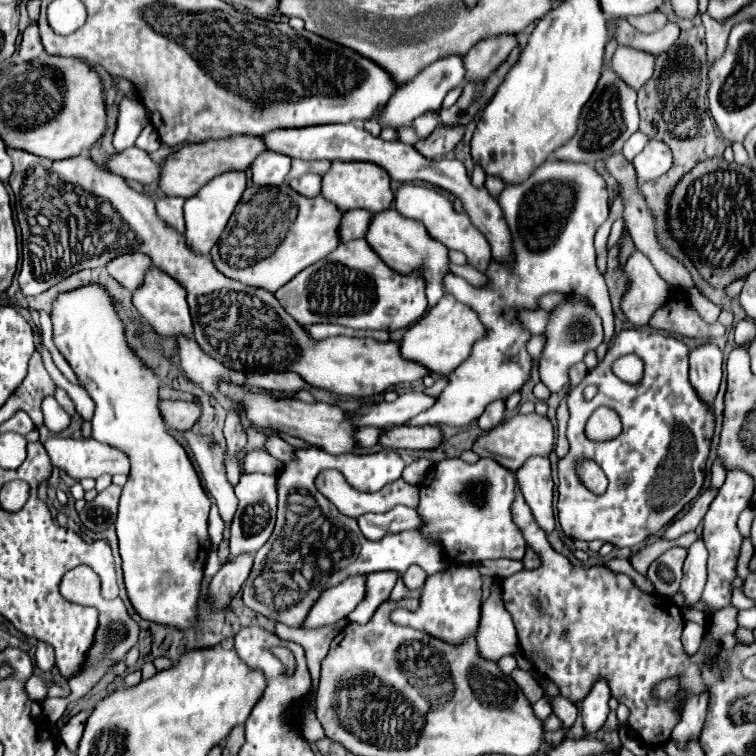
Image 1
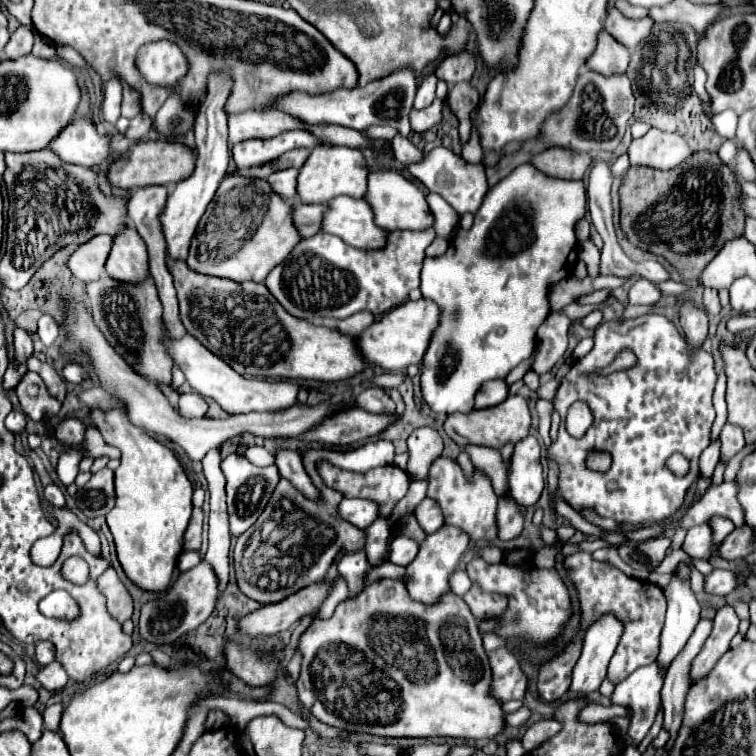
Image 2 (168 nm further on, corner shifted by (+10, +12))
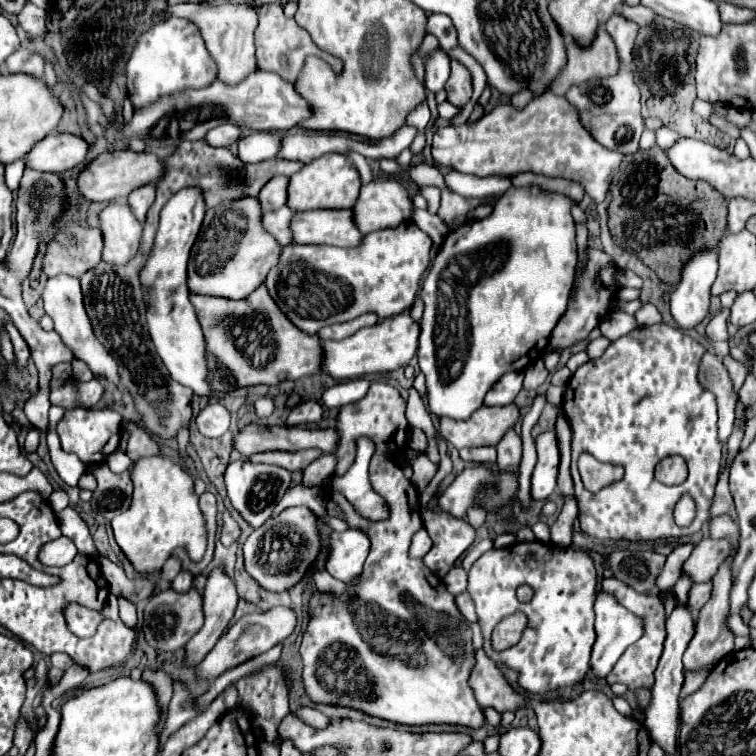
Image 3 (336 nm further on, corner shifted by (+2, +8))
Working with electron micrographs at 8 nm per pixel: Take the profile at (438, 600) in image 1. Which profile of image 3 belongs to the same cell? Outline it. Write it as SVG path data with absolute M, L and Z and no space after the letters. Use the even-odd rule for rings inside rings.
M424 506L422 520L434 542L432 550L424 556L424 564L430 572L446 576L446 572L454 566L462 552L474 542L476 530L470 526L470 522L440 512L438 508L428 510Z

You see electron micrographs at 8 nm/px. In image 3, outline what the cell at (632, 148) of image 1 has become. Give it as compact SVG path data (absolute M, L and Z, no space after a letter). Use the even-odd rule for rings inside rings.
M661 127L656 131L656 143L661 148L667 150L671 148L679 139L680 135L666 127Z

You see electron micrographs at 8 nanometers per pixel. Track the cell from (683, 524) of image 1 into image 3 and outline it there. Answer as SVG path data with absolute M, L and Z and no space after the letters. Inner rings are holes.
M706 352L702 358L698 378L700 384L712 390L718 398L718 440L726 444L734 428L734 404L738 400L738 394L732 390L732 382L724 364L710 352Z

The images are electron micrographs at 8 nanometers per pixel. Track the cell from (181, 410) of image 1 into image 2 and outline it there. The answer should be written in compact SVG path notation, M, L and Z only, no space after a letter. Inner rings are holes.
M186 392L180 396L178 410L184 418L202 418L208 412L208 402L196 392Z

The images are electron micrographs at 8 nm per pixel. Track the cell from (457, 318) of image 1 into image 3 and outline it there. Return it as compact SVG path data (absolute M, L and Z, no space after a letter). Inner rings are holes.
M398 314L378 322L376 326L362 328L350 338L344 338L338 342L326 340L322 342L322 348L324 348L322 370L338 380L354 380L364 374L392 372L392 370L404 368L418 354L418 332L420 332L418 320L414 320L410 314Z

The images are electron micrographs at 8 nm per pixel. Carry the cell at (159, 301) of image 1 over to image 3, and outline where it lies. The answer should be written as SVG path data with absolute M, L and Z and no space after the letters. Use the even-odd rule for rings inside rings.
M122 200L110 202L100 214L104 234L102 260L108 264L128 264L140 250L142 224Z

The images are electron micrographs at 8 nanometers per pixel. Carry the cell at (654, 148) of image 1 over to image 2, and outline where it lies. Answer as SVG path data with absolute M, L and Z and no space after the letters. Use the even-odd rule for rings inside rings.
M652 128L646 136L632 140L628 148L632 166L652 166L660 170L676 168L692 154L694 152L682 136L662 132L658 128Z

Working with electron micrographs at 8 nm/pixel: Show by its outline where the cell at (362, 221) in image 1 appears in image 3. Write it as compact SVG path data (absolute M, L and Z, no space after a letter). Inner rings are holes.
M284 206L280 210L274 210L274 212L266 212L264 216L264 228L276 236L276 240L282 244L282 246L290 246L294 244L294 236L290 236L290 220L294 218L296 210Z

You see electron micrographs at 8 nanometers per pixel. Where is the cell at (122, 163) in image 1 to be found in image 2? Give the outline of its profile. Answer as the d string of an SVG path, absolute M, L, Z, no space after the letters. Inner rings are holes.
M90 118L72 120L60 134L48 144L62 162L78 166L94 166L108 160L108 138L100 136Z

